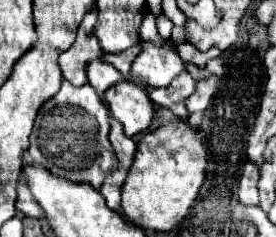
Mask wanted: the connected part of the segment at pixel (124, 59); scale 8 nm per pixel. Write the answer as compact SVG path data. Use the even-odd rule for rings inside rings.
M134 45L134 47L130 47L130 49L122 51L122 53L112 53L112 55L108 53L108 55L102 57L102 61L112 63L122 75L128 77L128 73L130 73L130 65L132 65L132 61L136 59L138 53L140 53L140 45Z

